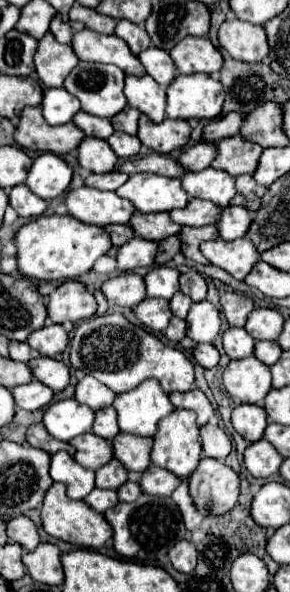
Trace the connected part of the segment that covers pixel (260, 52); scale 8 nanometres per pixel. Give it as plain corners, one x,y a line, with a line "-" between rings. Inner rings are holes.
239,19
225,21
219,27
219,43
233,59
243,63
261,63
269,55
263,25
245,23

